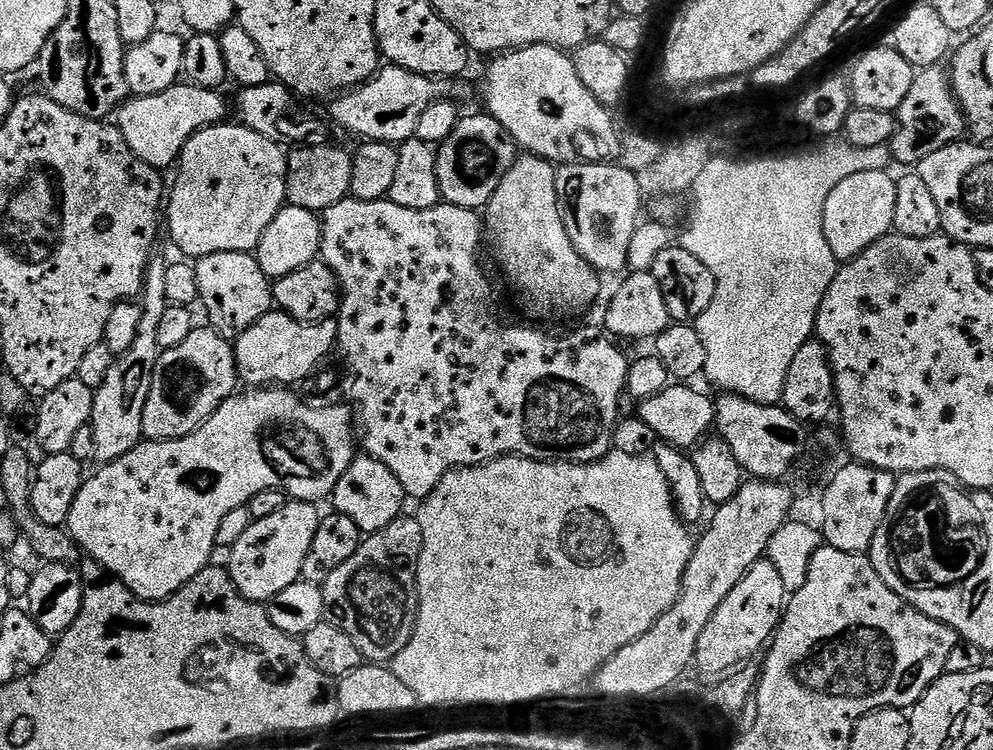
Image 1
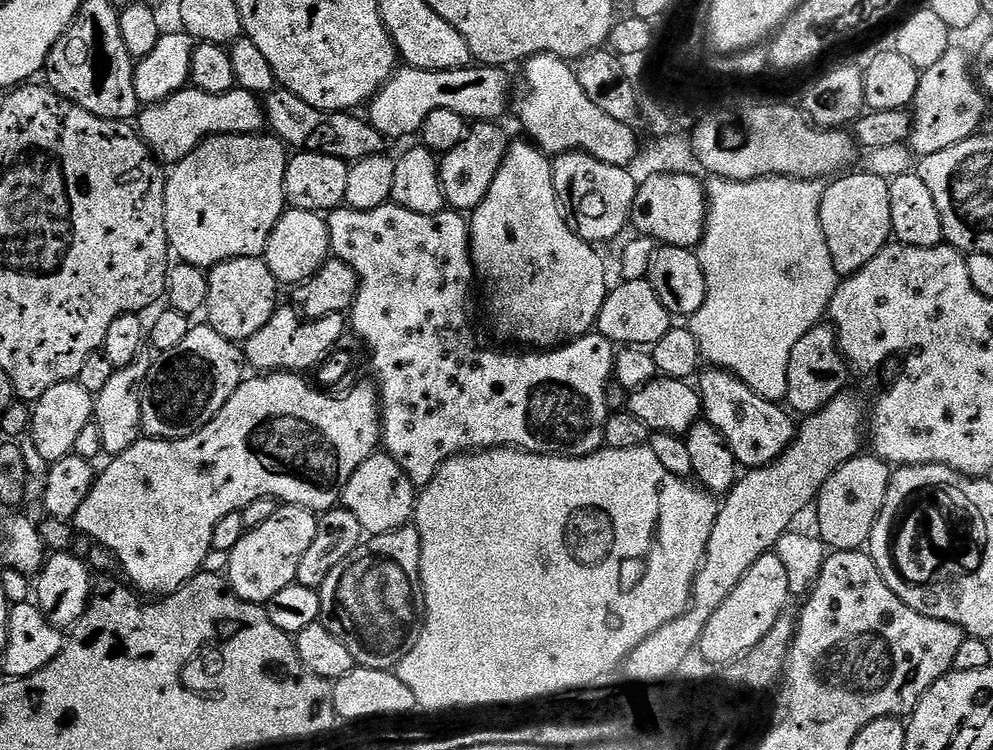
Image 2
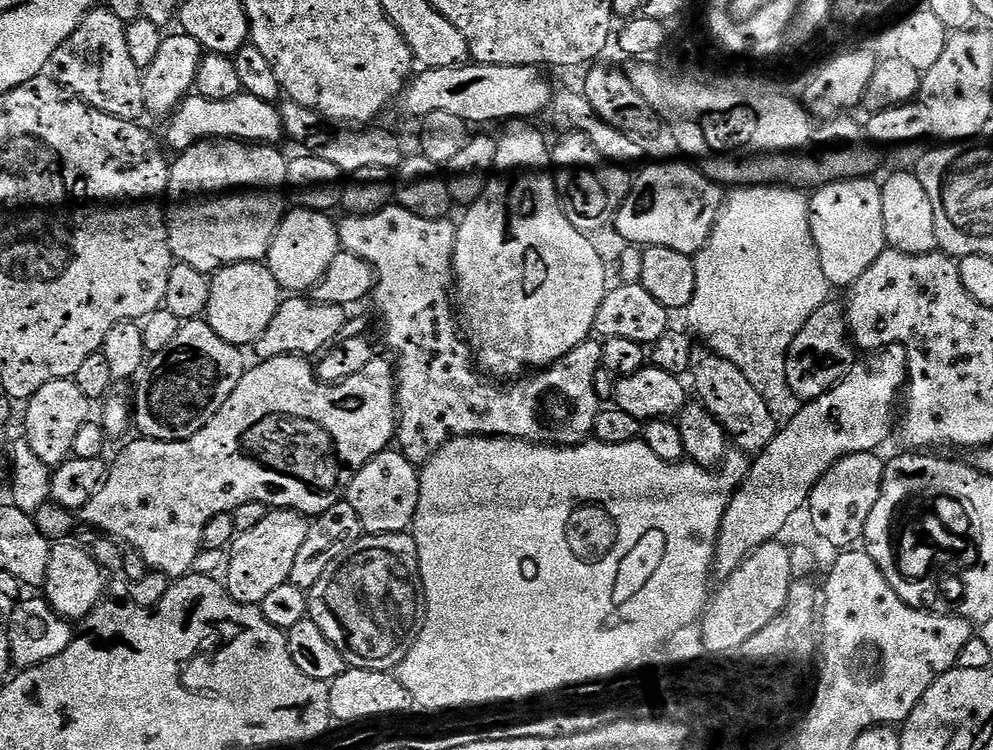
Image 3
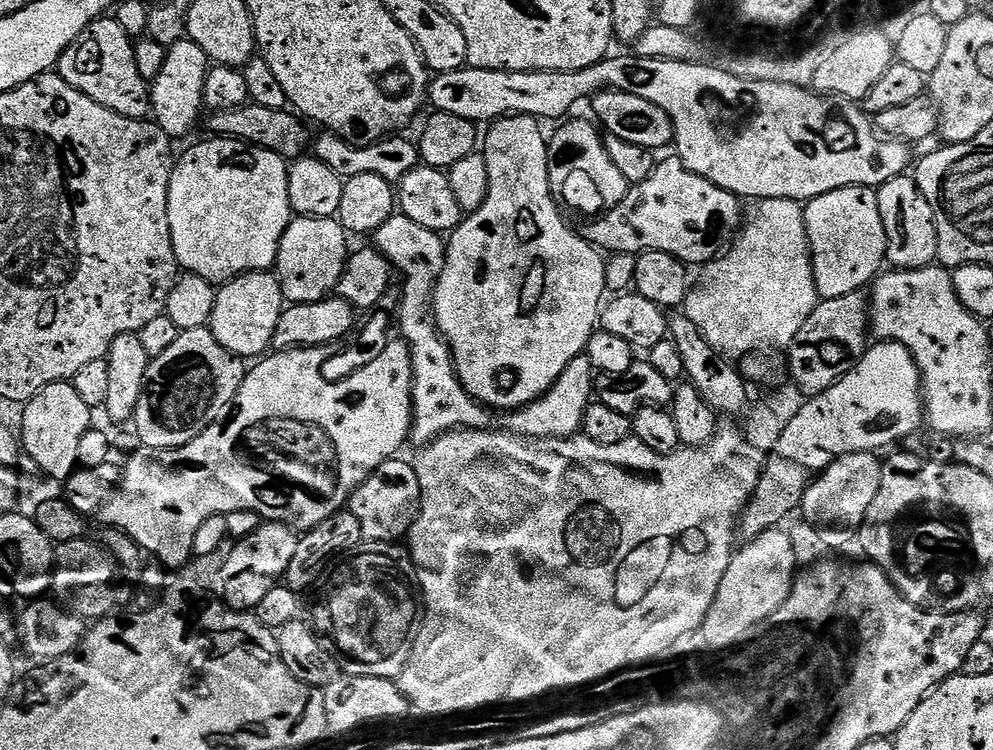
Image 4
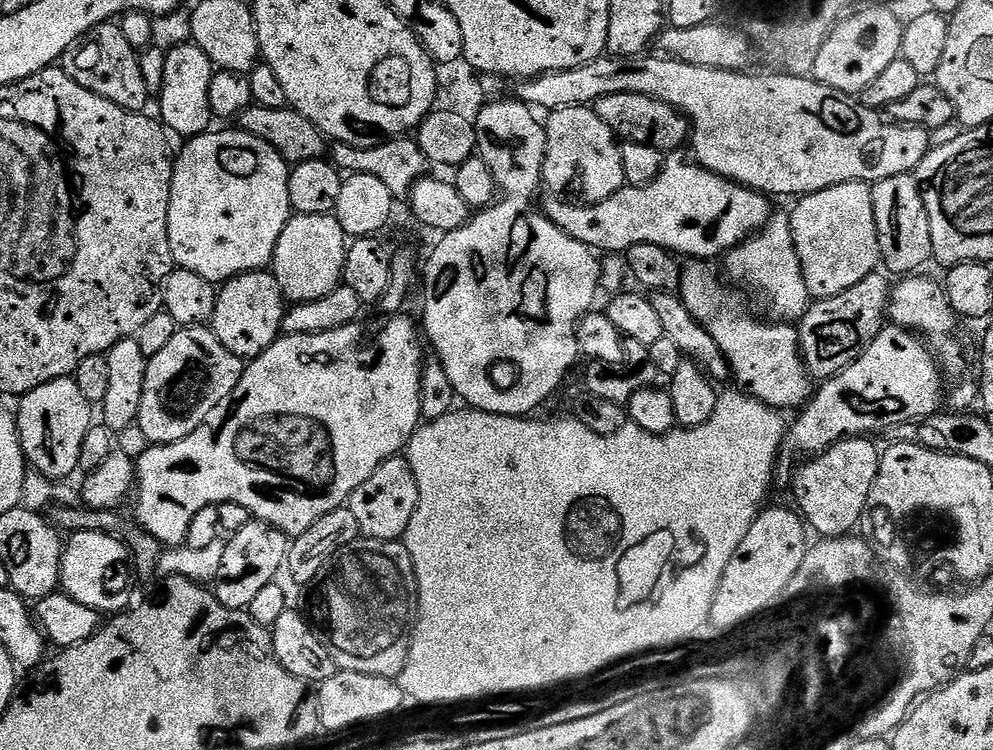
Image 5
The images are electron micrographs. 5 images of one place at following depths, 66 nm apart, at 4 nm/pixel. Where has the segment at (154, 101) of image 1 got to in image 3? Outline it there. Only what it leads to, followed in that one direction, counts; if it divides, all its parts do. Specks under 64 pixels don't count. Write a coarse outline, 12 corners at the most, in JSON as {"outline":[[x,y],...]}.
{"outline":[[242,91],[189,94],[162,140],[176,154],[206,140],[283,145],[279,107]]}

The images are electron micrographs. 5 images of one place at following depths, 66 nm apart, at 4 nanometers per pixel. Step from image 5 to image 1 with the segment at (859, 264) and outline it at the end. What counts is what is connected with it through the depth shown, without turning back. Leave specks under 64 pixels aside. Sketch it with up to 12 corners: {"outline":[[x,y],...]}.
{"outline":[[888,170],[838,182],[826,198],[826,242],[855,260],[893,231]]}

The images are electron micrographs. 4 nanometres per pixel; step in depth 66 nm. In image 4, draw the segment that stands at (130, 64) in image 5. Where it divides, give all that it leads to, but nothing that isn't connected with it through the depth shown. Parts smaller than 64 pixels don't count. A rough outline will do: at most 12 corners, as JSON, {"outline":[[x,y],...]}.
{"outline":[[96,20],[60,56],[58,75],[122,118],[152,114],[134,40]]}

